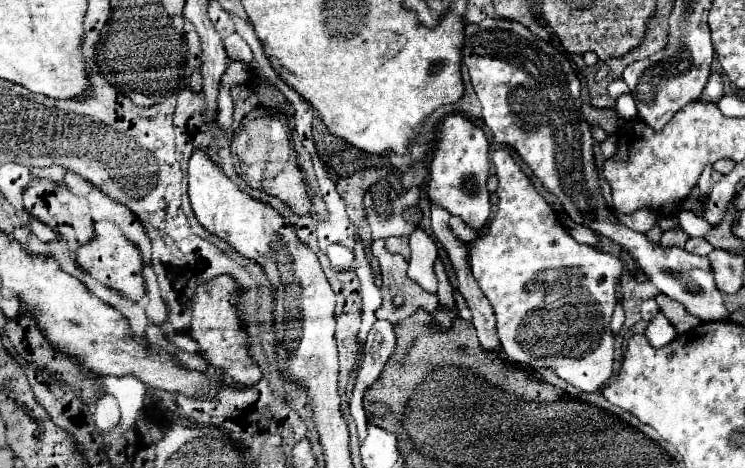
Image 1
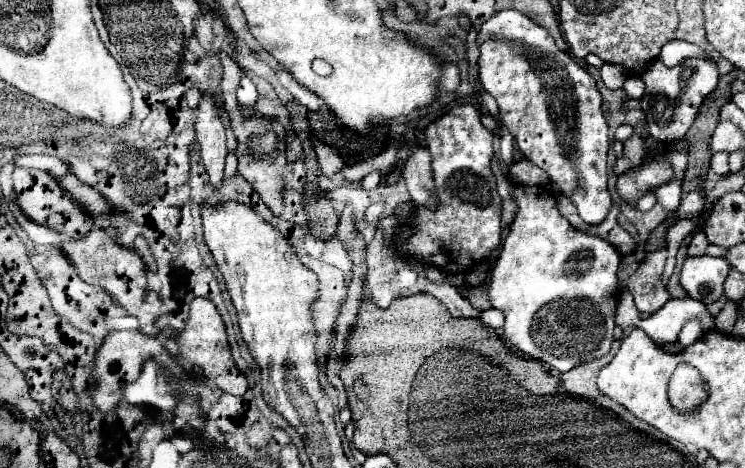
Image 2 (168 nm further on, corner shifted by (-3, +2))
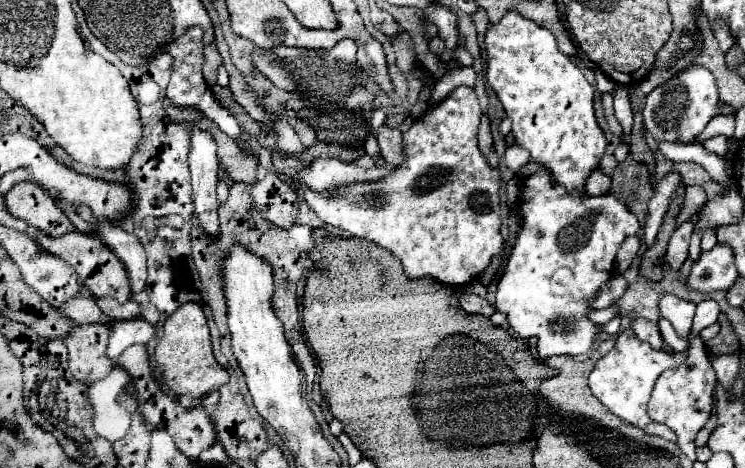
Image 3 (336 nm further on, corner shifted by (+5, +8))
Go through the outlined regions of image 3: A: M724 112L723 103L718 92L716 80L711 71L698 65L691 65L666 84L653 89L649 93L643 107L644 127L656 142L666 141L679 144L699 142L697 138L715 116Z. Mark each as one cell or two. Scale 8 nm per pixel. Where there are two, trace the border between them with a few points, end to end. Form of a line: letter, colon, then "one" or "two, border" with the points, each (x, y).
A: one

